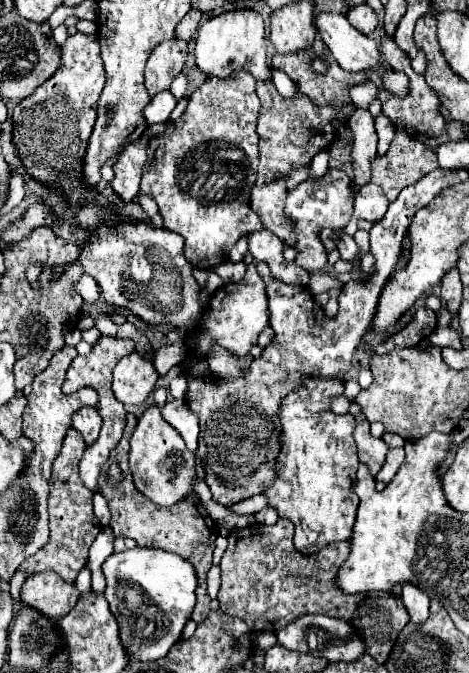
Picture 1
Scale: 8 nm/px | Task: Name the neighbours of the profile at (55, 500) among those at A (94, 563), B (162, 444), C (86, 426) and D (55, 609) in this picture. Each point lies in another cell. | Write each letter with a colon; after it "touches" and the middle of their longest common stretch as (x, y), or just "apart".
A: touches (91, 545)
B: apart
C: touches (79, 434)
D: touches (54, 573)

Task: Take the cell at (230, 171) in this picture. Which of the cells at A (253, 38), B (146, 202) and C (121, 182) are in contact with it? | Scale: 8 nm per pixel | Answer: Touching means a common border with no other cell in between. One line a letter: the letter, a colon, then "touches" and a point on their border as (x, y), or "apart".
A: touches (233, 73)
B: touches (156, 205)
C: touches (143, 166)

